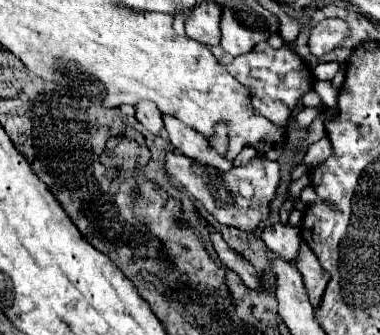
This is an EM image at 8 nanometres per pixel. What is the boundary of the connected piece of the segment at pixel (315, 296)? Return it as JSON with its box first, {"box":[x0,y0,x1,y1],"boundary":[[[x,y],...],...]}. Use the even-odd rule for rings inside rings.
{"box":[295,246,329,308],"boundary":[[[301,246],[295,266],[302,274],[303,282],[313,308],[319,308],[323,292],[325,292],[325,286],[329,282],[329,274],[323,270],[319,260],[313,256],[309,246]]]}

